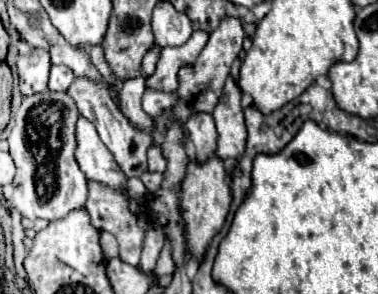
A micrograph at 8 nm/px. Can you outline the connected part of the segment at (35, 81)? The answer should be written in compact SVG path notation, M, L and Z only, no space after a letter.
M35 49L29 55L21 55L17 59L17 71L19 71L19 89L23 95L41 93L47 89L49 81L49 53L43 49Z

